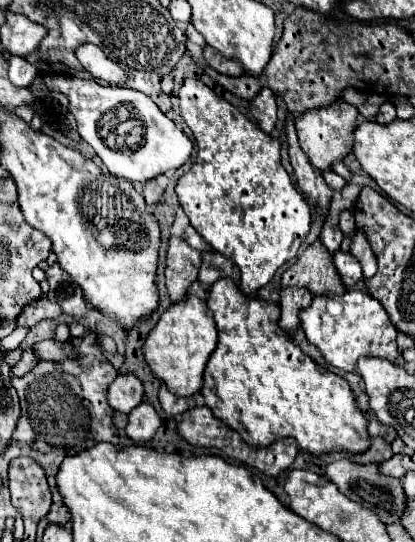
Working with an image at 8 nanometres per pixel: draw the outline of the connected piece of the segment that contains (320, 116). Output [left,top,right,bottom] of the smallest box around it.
[295,100,357,172]

